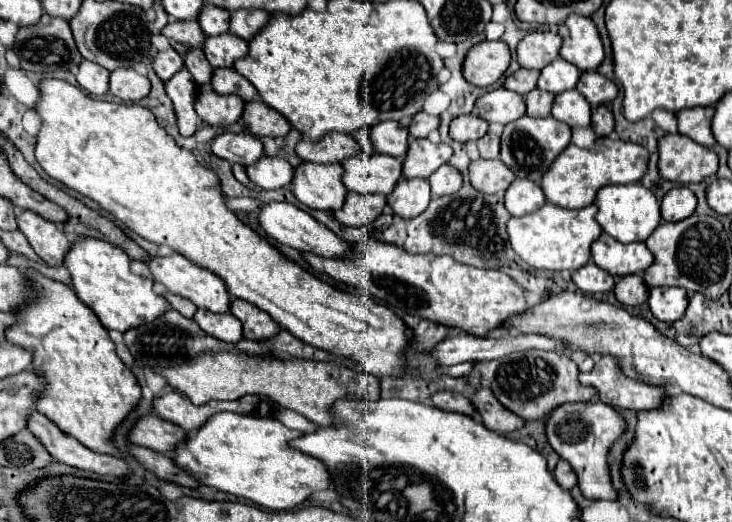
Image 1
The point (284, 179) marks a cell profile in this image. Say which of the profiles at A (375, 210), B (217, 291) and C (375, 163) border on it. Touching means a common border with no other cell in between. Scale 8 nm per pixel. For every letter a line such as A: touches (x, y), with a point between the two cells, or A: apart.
A: apart
B: apart
C: apart

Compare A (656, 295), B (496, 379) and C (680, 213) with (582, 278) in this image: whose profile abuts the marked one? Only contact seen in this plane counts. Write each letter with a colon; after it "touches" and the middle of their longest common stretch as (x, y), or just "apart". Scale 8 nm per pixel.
A: apart
B: apart
C: apart

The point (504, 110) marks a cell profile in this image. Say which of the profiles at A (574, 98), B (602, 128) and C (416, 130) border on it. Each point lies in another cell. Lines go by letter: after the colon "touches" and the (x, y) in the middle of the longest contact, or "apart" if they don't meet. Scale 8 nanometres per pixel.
A: apart
B: apart
C: apart

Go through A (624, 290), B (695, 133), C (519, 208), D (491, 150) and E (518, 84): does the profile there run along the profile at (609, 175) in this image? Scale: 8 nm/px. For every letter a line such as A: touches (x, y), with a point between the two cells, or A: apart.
A: apart
B: apart
C: touches (543, 192)
D: apart
E: apart

